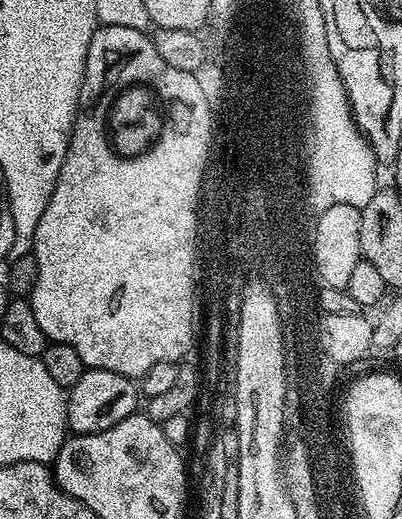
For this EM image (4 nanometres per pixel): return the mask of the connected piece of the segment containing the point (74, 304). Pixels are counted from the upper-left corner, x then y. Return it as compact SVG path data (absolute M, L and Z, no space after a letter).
M101 25L91 35L91 47L87 51L85 81L81 85L81 104L77 121L73 124L73 134L69 140L69 150L63 159L55 191L51 191L51 203L35 227L33 257L39 263L39 279L31 294L31 304L39 327L43 327L50 342L67 343L75 347L79 359L91 369L115 371L124 377L140 379L155 363L164 361L180 362L187 342L190 326L190 254L193 247L193 205L197 192L201 165L205 158L206 138L210 138L209 117L206 116L204 97L201 95L199 79L195 74L178 71L169 66L155 51L155 43L148 32L131 27Z

